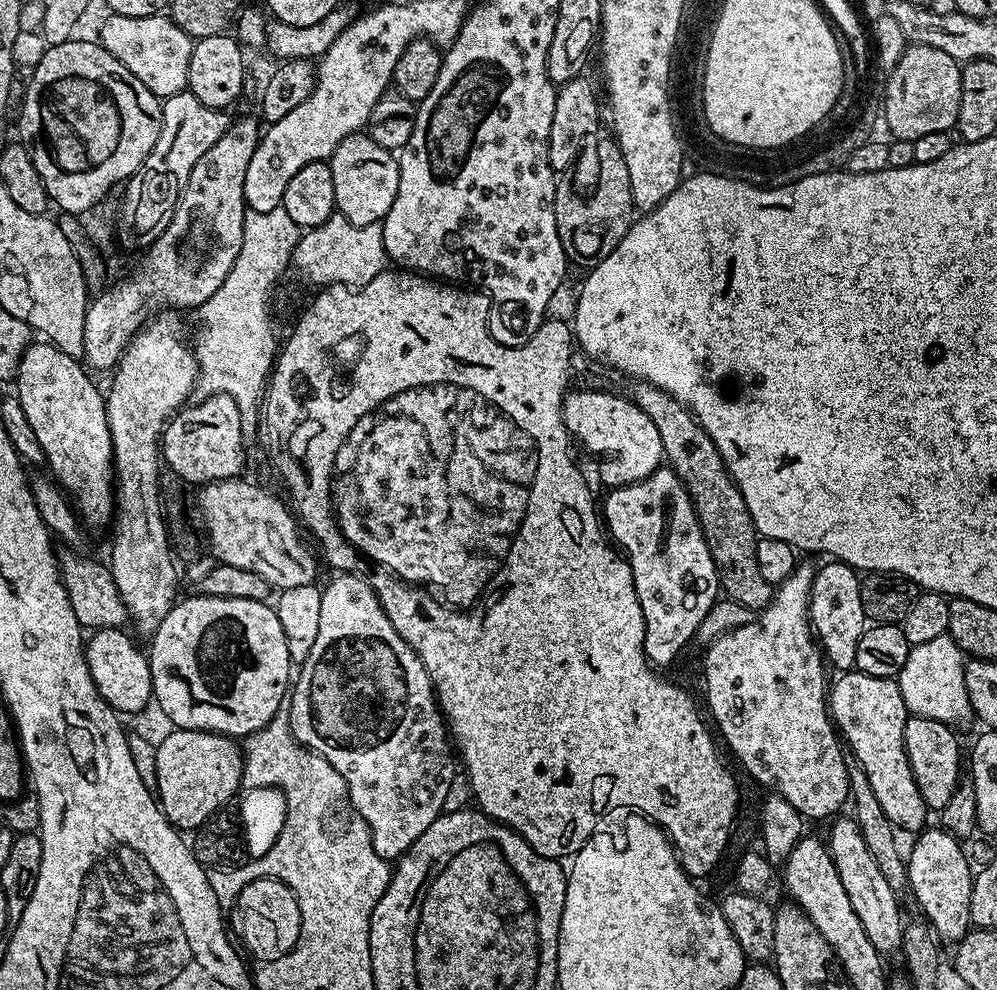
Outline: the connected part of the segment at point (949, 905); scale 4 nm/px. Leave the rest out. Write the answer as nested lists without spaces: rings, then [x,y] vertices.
[[[939,826],[932,827],[917,835],[912,856],[906,860],[908,888],[916,895],[916,900],[924,911],[923,919],[930,925],[933,933],[941,941],[958,942],[970,931],[972,924],[970,898],[974,868],[968,865],[968,860],[964,857],[964,848],[960,845],[963,843],[957,837]]]

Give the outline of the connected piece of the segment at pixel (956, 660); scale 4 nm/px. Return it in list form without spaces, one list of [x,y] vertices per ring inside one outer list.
[[[949,635],[933,638],[931,642],[911,645],[906,666],[902,666],[898,683],[904,705],[913,716],[934,718],[943,724],[959,726],[973,719],[972,707],[966,694],[966,656]]]

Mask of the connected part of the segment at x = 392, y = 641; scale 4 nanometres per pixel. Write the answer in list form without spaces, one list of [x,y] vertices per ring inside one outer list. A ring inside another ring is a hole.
[[[336,574],[333,577],[333,580],[328,585],[323,585],[322,588],[322,611],[320,611],[318,639],[314,642],[314,647],[310,649],[310,654],[305,658],[303,664],[299,665],[298,675],[292,684],[293,704],[290,706],[289,722],[292,734],[298,743],[317,752],[322,758],[326,758],[326,762],[330,762],[330,766],[334,766],[334,770],[338,770],[338,774],[342,776],[348,787],[348,800],[356,807],[356,812],[360,815],[357,817],[367,824],[368,829],[372,832],[374,850],[379,856],[392,862],[403,856],[405,850],[444,812],[446,790],[450,790],[450,782],[457,779],[458,776],[458,760],[454,755],[454,744],[446,727],[444,713],[440,711],[436,699],[436,690],[433,688],[418,654],[401,638],[398,630],[394,630],[394,626],[390,626],[390,620],[386,618],[378,598],[364,577],[355,574]]]

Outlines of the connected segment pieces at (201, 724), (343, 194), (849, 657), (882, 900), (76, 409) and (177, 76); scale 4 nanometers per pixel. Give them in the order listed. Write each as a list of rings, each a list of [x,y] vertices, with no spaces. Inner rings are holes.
[[[193,594],[185,598],[177,599],[172,605],[170,614],[162,618],[162,626],[152,633],[150,637],[152,649],[147,649],[146,655],[150,674],[152,675],[152,695],[155,707],[160,707],[176,728],[189,728],[195,732],[217,732],[219,736],[230,736],[233,738],[245,738],[253,732],[258,732],[266,726],[278,708],[282,694],[290,684],[290,677],[294,672],[294,665],[290,658],[290,650],[286,650],[286,634],[282,634],[282,622],[278,622],[278,614],[271,603],[262,600],[247,600],[246,598],[218,598],[217,596],[202,596]]]
[[[366,134],[348,136],[334,150],[330,158],[334,178],[336,212],[346,217],[354,226],[379,224],[394,206],[400,181],[400,161]]]
[[[829,559],[828,564],[815,569],[808,599],[808,619],[822,649],[822,655],[836,670],[852,670],[856,666],[858,638],[862,638],[866,621],[862,610],[861,573],[840,560]]]
[[[855,819],[831,821],[832,833],[826,836],[828,852],[832,856],[834,866],[838,870],[838,878],[842,878],[842,886],[846,894],[850,894],[850,906],[854,906],[854,914],[858,914],[858,922],[862,922],[862,930],[866,930],[866,938],[874,942],[874,946],[882,954],[888,954],[892,947],[903,945],[906,920],[900,917],[900,904],[896,901],[897,889],[882,878],[882,870],[878,870],[878,862],[874,854],[866,846],[866,838],[862,838],[860,827]]]
[[[41,343],[29,344],[28,349],[22,354],[14,377],[15,395],[20,397],[20,405],[26,414],[26,422],[30,422],[34,434],[38,434],[38,442],[44,451],[47,467],[52,467],[52,472],[57,477],[52,476],[59,481],[63,491],[70,497],[79,519],[85,525],[104,524],[107,520],[109,523],[114,516],[114,465],[110,426],[104,405],[105,397],[101,389],[100,392],[96,389],[95,382],[90,378],[92,376],[79,359],[64,353],[52,343]]]
[[[108,14],[105,17],[98,43],[114,54],[114,58],[118,58],[118,62],[122,62],[122,66],[126,66],[126,70],[130,70],[130,74],[134,74],[134,78],[146,86],[146,90],[155,96],[167,98],[187,89],[194,40],[172,21],[171,15],[126,18]]]

